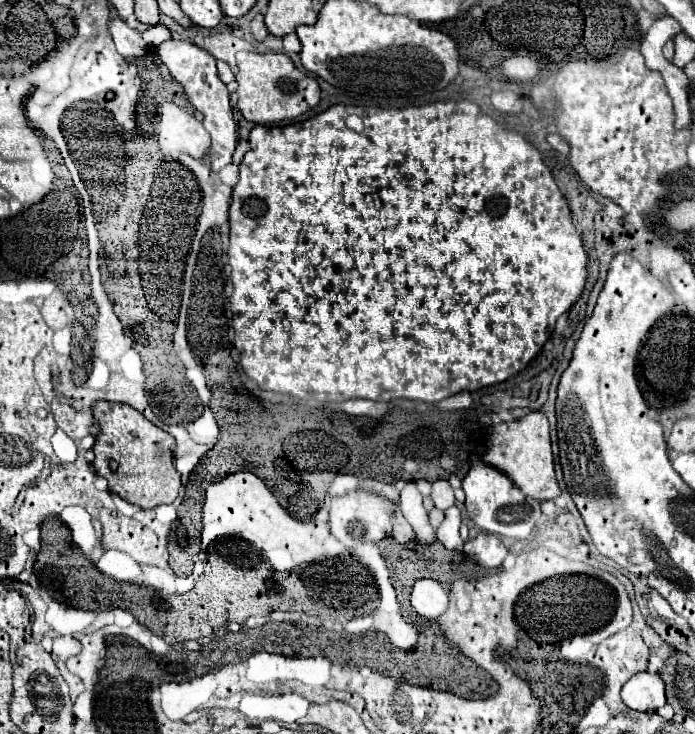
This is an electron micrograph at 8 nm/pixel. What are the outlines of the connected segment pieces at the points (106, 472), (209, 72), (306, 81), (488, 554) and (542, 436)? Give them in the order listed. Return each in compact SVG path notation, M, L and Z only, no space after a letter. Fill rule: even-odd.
M98 400L92 404L92 414L94 414L94 422L100 426L100 432L96 434L96 442L92 446L92 452L94 452L94 468L96 468L96 474L102 476L106 482L108 482L108 490L122 496L126 502L130 504L136 504L144 510L148 508L156 508L160 504L172 504L176 498L178 498L178 493L180 489L180 478L176 478L174 474L174 458L172 458L172 474L170 474L170 466L168 466L168 478L164 478L164 468L160 468L160 464L156 464L156 458L162 456L158 454L158 446L152 446L150 442L144 442L142 438L142 432L138 430L136 434L136 428L142 428L142 426L136 426L136 420L134 416L142 416L138 412L134 412L132 406L128 404L118 404L118 402L106 402L106 400ZM170 486L169 491L161 491L160 488Z
M168 40L156 48L156 54L168 66L172 78L184 86L186 96L194 104L194 108L204 114L204 128L211 136L210 164L212 170L218 172L222 166L230 162L238 134L236 134L236 124L232 120L230 93L218 76L216 60L204 48L186 40Z
M238 52L236 54L236 82L238 82L238 104L236 108L248 122L280 122L302 116L312 110L320 102L320 86L318 82L300 72L286 54L252 54Z
M478 534L476 538L464 542L464 552L486 568L500 568L508 556L508 548L494 534Z
M530 412L528 416L512 422L496 422L492 428L488 428L484 460L506 472L524 494L536 500L548 500L562 494L554 476L550 424L542 412Z

